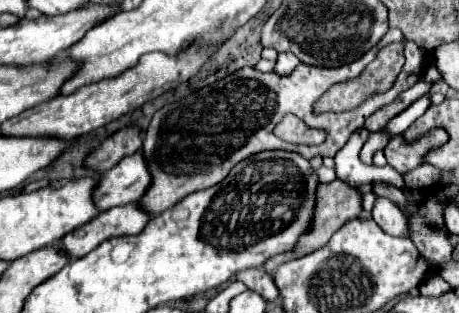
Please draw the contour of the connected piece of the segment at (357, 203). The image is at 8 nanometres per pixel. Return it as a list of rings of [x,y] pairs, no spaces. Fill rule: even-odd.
[[[336,179],[336,181],[332,181],[332,183],[320,185],[320,187],[318,187],[318,197],[316,197],[316,211],[314,211],[312,229],[310,229],[304,237],[300,237],[298,245],[296,245],[292,251],[282,253],[280,257],[268,259],[262,269],[268,271],[268,273],[272,273],[278,265],[282,265],[282,263],[286,263],[286,261],[290,261],[290,259],[296,259],[296,257],[302,257],[302,255],[306,255],[306,253],[312,253],[312,251],[320,249],[320,245],[326,245],[326,241],[332,237],[332,233],[336,233],[336,229],[340,229],[346,221],[360,217],[360,213],[362,213],[362,193],[360,193],[358,187],[354,187],[354,185],[344,185],[344,181],[340,181],[340,179]]]

